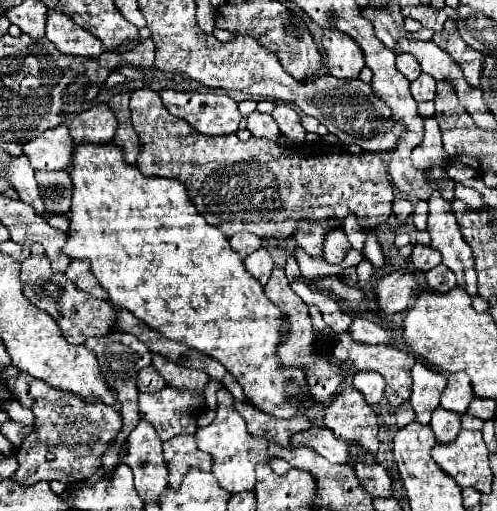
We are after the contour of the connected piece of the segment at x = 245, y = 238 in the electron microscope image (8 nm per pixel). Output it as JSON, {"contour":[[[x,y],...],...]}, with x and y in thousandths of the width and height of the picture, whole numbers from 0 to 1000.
{"contour":[[[477,456],[477,460],[465,464],[461,476],[465,476],[465,487],[473,495],[481,495],[485,503],[497,503],[497,499],[505,499],[509,491],[517,491],[525,483],[525,468],[505,460],[505,456]]]}

